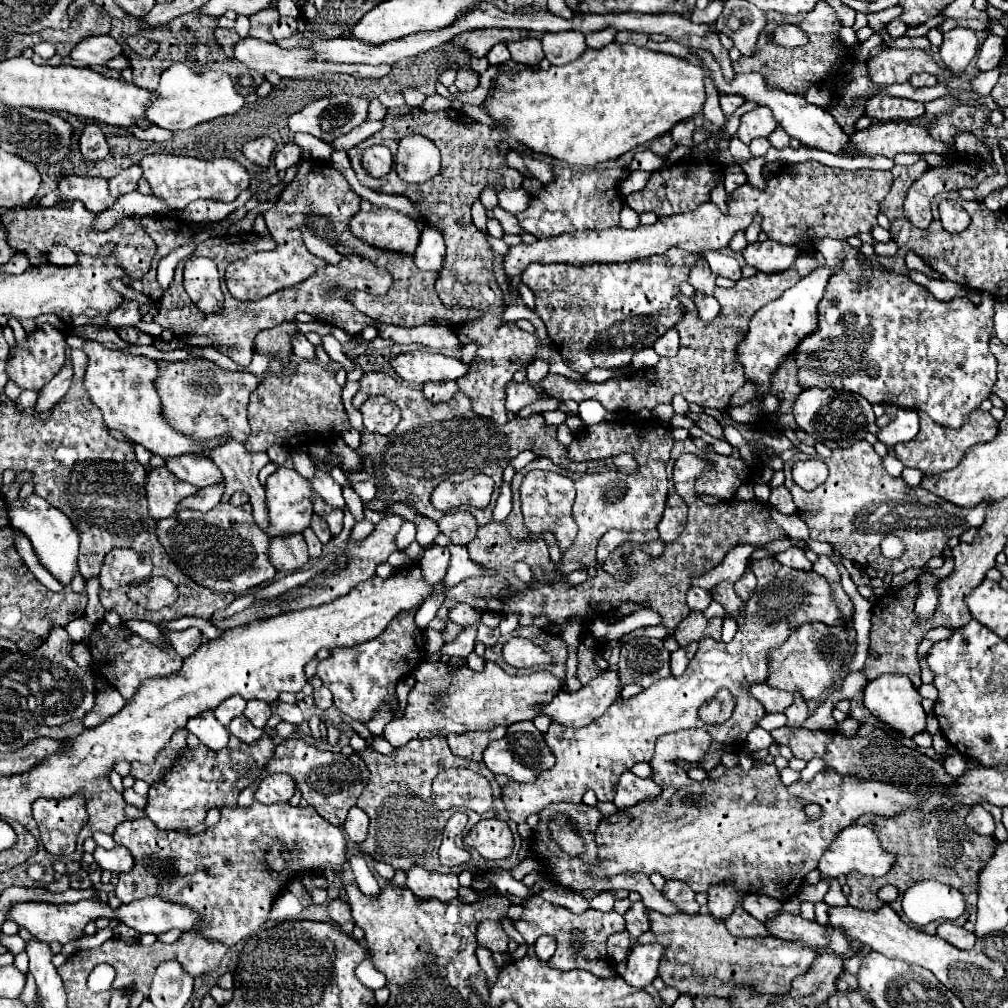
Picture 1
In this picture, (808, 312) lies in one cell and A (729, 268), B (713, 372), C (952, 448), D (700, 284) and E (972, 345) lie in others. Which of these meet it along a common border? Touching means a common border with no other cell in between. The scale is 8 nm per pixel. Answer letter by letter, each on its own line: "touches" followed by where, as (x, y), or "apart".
A: apart
B: touches (758, 310)
C: apart
D: apart
E: touches (822, 297)

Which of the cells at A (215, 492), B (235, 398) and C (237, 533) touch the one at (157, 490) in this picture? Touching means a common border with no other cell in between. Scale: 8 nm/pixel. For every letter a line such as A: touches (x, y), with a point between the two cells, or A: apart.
A: touches (189, 496)
B: apart
C: touches (168, 515)

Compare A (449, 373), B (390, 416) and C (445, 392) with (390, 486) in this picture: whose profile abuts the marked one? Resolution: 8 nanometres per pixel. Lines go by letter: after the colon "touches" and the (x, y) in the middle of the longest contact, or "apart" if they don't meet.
A: touches (409, 384)
B: touches (389, 400)
C: touches (429, 400)

